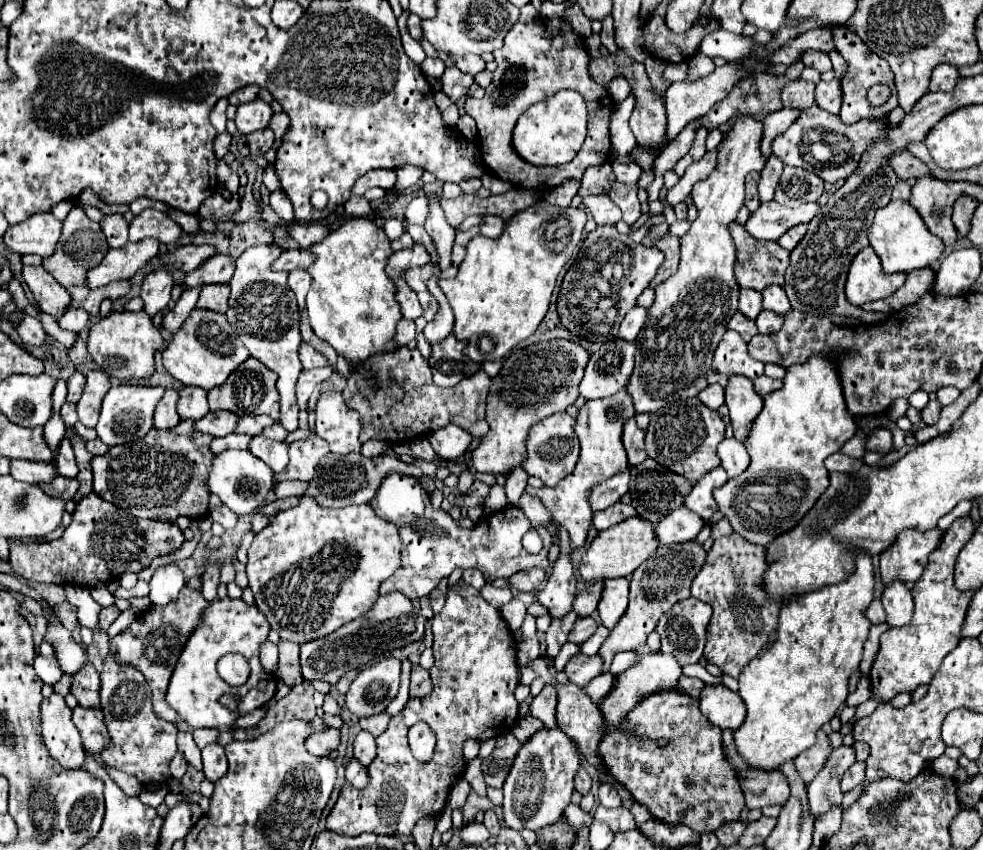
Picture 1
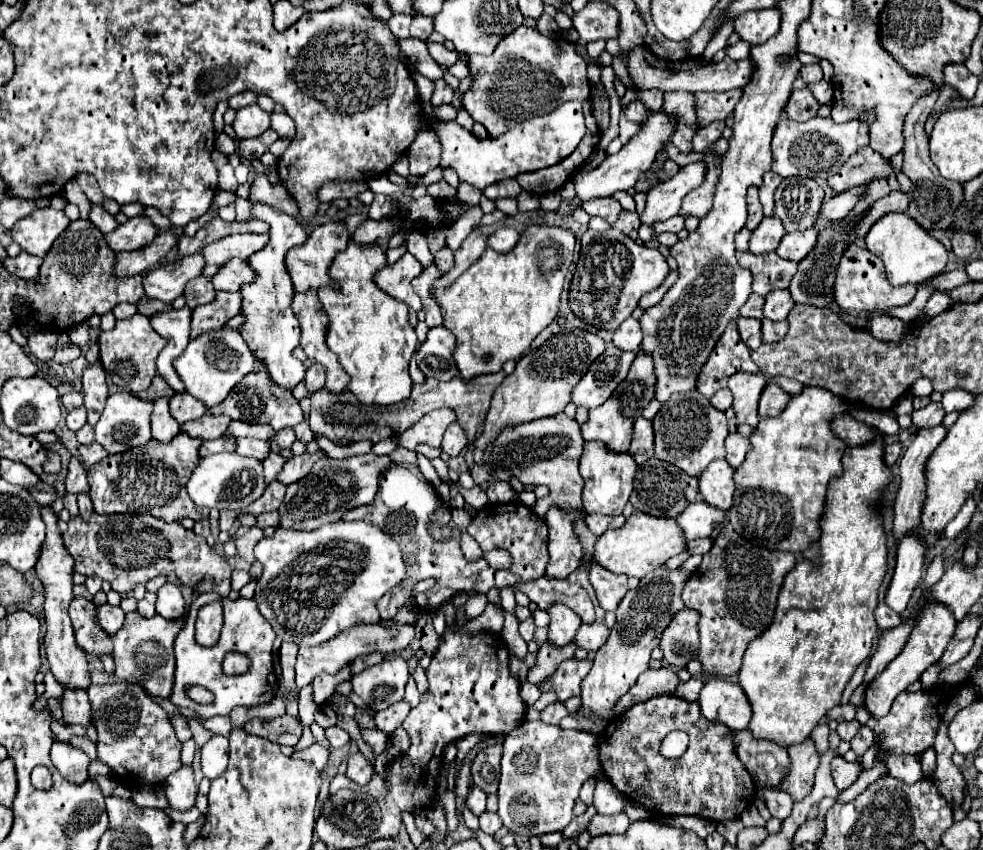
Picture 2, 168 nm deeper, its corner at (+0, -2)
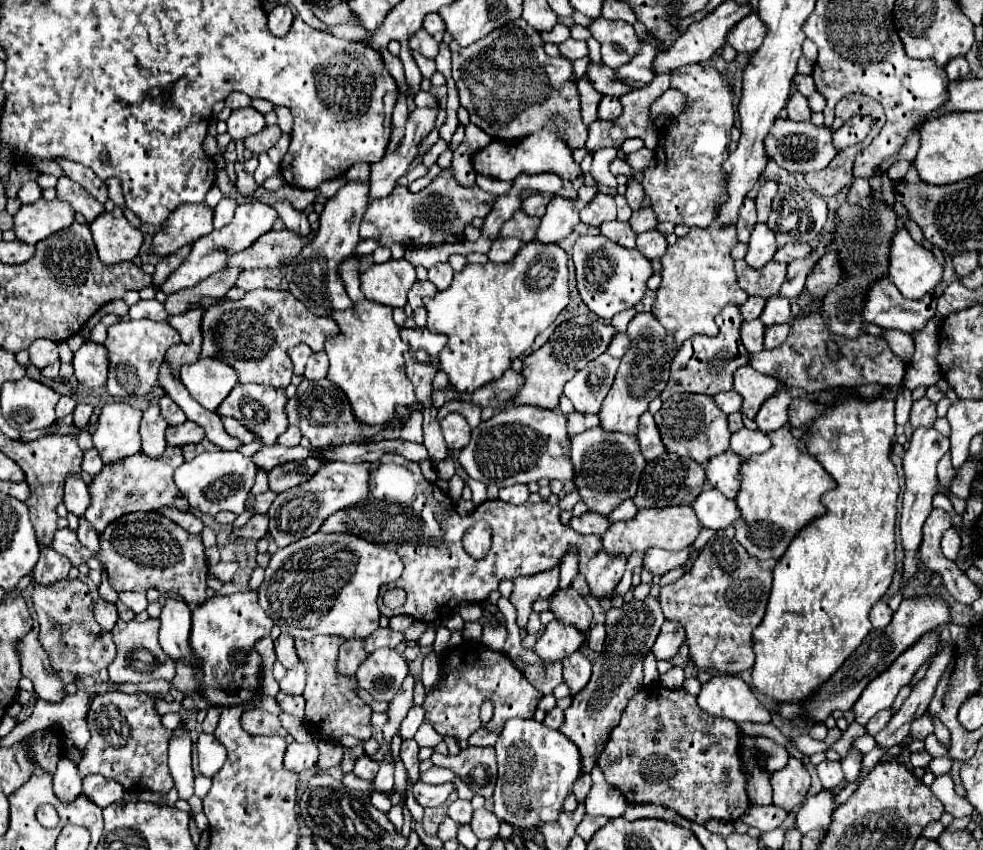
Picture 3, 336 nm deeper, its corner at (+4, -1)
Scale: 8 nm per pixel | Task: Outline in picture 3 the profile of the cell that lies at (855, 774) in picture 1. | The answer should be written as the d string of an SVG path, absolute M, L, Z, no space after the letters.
M822 761L816 769L818 769L818 777L826 789L838 785L844 779L844 773L842 773L842 767L838 761Z

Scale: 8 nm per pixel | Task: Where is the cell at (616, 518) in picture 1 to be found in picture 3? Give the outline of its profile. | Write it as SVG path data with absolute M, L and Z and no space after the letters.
M584 513L580 517L572 517L570 527L582 535L592 533L592 535L602 537L602 533L606 533L606 529L610 527L610 521L608 521L608 517L598 515L598 513Z

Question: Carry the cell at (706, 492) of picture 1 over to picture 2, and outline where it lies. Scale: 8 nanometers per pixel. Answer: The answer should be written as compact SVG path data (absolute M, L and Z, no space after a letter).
M726 460L712 462L700 476L700 496L708 504L714 504L722 510L732 506L734 498L734 468Z

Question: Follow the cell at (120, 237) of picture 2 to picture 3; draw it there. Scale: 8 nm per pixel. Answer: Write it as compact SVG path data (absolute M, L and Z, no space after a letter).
M122 209L102 213L90 225L92 237L102 263L112 265L118 261L132 261L142 245L140 229L132 227L122 215Z

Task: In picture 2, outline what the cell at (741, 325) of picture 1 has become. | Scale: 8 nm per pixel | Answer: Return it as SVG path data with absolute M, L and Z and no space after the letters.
M738 318L738 330L744 340L744 344L750 350L756 350L762 346L762 322L754 318Z

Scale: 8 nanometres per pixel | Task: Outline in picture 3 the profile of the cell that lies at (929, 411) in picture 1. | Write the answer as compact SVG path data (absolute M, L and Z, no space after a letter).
M922 397L920 401L914 401L912 413L910 413L910 425L912 429L916 427L932 427L936 421L936 405Z

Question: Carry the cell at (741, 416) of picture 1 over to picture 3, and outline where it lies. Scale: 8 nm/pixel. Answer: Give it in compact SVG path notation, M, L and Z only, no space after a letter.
M750 365L740 367L734 373L734 391L742 395L742 413L750 419L756 417L760 405L768 399L768 395L776 393L780 389L780 381L774 381L774 377L768 377L764 373L758 373Z

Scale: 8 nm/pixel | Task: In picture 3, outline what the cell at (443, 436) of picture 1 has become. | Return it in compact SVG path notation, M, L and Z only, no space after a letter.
M450 413L440 421L442 435L450 451L460 451L470 441L470 425L460 413Z

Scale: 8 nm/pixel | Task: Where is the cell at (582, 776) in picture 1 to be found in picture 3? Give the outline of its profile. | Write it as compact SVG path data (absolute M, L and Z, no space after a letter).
M584 773L584 775L580 777L580 781L576 781L576 785L574 785L572 793L576 795L576 801L578 801L578 803L582 803L582 801L586 799L588 791L590 791L590 773Z

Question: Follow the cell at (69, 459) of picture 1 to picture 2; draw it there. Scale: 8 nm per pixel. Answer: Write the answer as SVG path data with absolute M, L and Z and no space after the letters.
M78 458L70 460L68 476L66 476L66 492L68 494L82 494L88 492L88 482L86 482L86 468Z

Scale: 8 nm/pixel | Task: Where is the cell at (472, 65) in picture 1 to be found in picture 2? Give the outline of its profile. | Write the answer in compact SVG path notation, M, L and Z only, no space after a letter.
M426 42L426 46L428 46L428 52L430 52L430 56L442 66L442 68L448 68L448 66L452 66L452 64L456 64L458 62L458 52L456 50L448 50L444 44L436 44L436 42Z

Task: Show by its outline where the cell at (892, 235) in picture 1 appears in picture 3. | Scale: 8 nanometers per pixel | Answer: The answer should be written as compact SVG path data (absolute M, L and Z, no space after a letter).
M904 227L890 241L890 279L906 299L920 299L942 281L942 265L930 249L918 245Z

